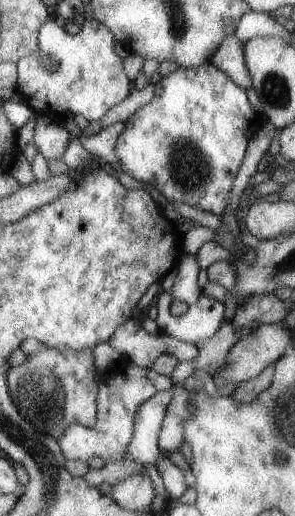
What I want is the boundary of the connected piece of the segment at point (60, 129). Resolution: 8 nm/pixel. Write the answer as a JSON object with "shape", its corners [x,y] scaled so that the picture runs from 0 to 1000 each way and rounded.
{"shape":[[[153,223],[119,225],[112,262],[108,275],[163,314],[207,310],[234,279],[237,260],[214,244],[197,242],[197,234],[176,234]]]}

